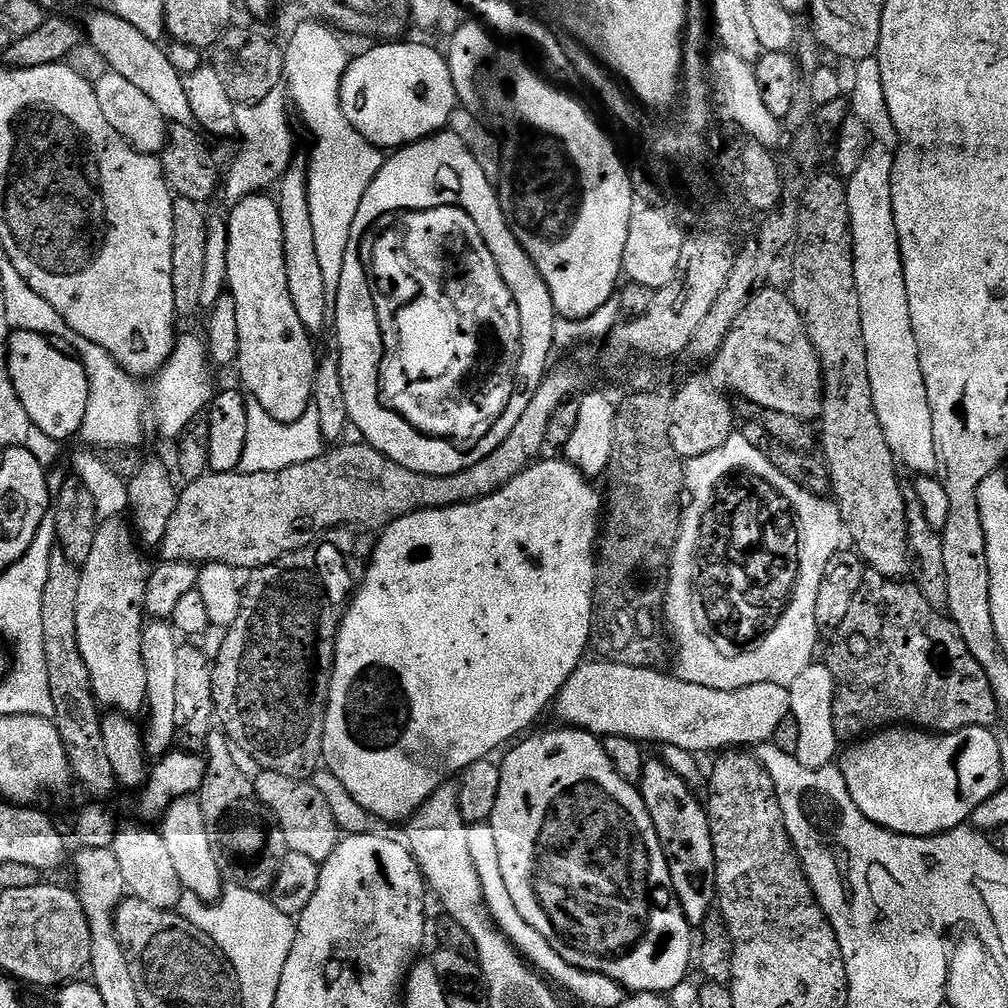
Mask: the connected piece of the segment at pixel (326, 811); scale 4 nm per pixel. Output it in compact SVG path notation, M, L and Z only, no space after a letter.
M262 770L254 783L256 797L274 813L276 821L280 824L288 852L297 852L305 858L314 858L314 862L319 864L323 864L326 858L330 858L330 854L334 854L336 845L342 839L342 832L336 826L329 803L312 782L304 778L295 780L286 774Z

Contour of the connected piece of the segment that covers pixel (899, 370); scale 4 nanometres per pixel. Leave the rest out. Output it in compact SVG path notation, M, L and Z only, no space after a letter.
M875 58L862 60L855 68L856 85L852 88L853 97L851 96L854 101L854 115L862 118L872 129L872 143L862 158L862 166L858 166L858 170L854 170L854 174L847 177L846 183L854 246L854 282L858 286L858 302L862 310L862 338L866 338L870 390L874 394L874 410L878 410L878 422L882 422L886 442L896 455L897 461L903 467L905 464L917 477L935 477L938 472L936 467L938 454L934 450L934 422L930 414L922 366L918 362L918 342L914 342L914 326L910 322L910 302L906 298L906 278L892 209L892 171L896 152L900 148L900 135L894 126L894 118L890 118L890 110L886 106L880 63Z

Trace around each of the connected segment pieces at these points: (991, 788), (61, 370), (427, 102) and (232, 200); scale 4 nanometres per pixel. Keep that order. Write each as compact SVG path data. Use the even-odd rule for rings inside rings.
M893 726L845 747L848 749L845 752L843 749L842 755L838 760L838 767L842 778L846 778L846 786L850 790L850 798L854 798L854 806L858 806L858 810L863 814L865 820L874 822L879 828L885 828L903 836L939 836L941 832L949 832L952 828L967 825L971 821L974 810L978 810L978 806L982 806L982 802L986 802L986 798L990 798L994 793L1000 791L1005 783L1004 760L1000 757L1000 744L996 741L994 733L995 731L992 728L963 728L957 732L933 734L927 730L911 726Z
M13 331L8 338L8 369L14 390L32 426L54 440L66 442L79 433L86 418L88 379L75 355L55 346L60 347L39 332Z
M380 42L377 48L353 59L342 78L340 101L350 126L381 150L399 150L417 144L429 136L437 135L449 127L452 112L458 106L454 78L445 53L428 44L400 44L404 42Z
M265 102L251 106L240 106L236 109L236 131L239 138L244 141L240 144L240 153L236 156L236 161L232 164L232 169L228 172L228 177L222 180L222 196L228 199L229 205L242 202L247 196L255 196L268 190L268 187L275 185L280 180L284 172L287 171L289 164L294 159L292 152L292 140L288 137L288 120L284 117L284 108L280 104Z

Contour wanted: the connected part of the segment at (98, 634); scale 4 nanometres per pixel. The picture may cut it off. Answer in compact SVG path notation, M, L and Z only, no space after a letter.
M123 519L103 521L97 527L90 558L86 558L80 568L78 582L78 650L82 650L82 662L86 662L86 670L90 670L92 695L96 697L97 705L125 714L143 713L148 703L142 638L146 627L146 597L150 572L147 567L144 569L144 560L140 557L139 550L141 551L133 529Z

